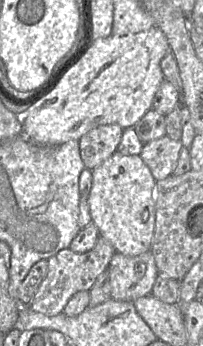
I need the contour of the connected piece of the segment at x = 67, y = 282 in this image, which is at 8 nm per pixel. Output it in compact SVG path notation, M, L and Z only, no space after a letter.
M100 236L94 248L86 253L78 254L69 248L60 250L47 260L47 275L28 307L32 311L46 316L61 314L74 294L91 290L98 276L107 270L114 252L112 245Z

